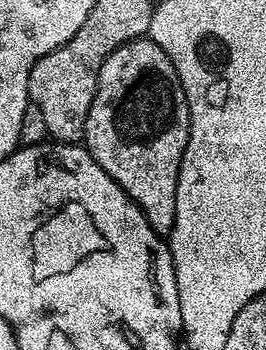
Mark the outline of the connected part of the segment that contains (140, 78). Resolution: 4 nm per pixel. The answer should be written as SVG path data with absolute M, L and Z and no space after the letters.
M149 38L131 40L123 44L101 66L93 106L89 106L89 118L85 122L83 140L87 153L125 190L127 197L145 214L149 226L160 234L170 233L173 218L177 214L177 182L181 170L181 158L189 142L189 106L185 90L179 81L173 62Z

